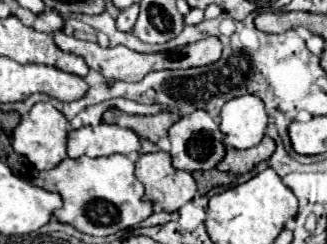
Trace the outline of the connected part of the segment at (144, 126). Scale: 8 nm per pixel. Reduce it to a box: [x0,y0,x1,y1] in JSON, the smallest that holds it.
[103,110,181,144]

